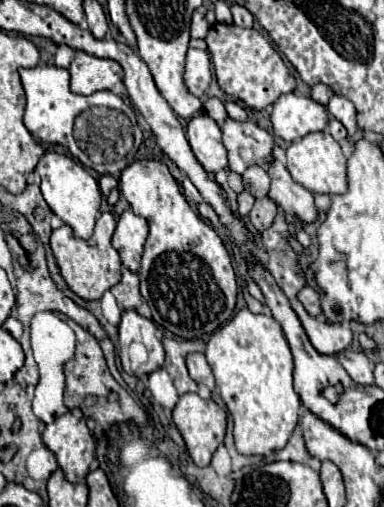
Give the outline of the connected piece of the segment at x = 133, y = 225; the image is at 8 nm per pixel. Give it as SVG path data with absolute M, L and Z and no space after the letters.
M125 210L119 216L117 230L113 234L113 248L119 252L121 262L131 270L137 272L141 264L141 254L147 238L147 222L133 210Z

